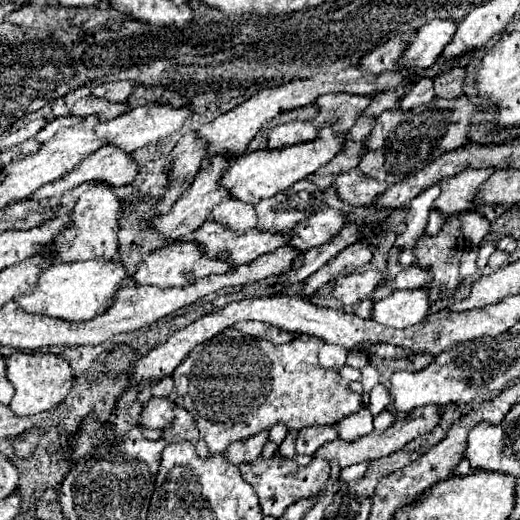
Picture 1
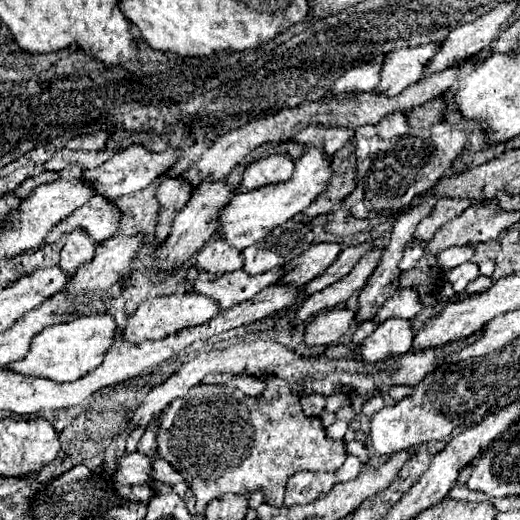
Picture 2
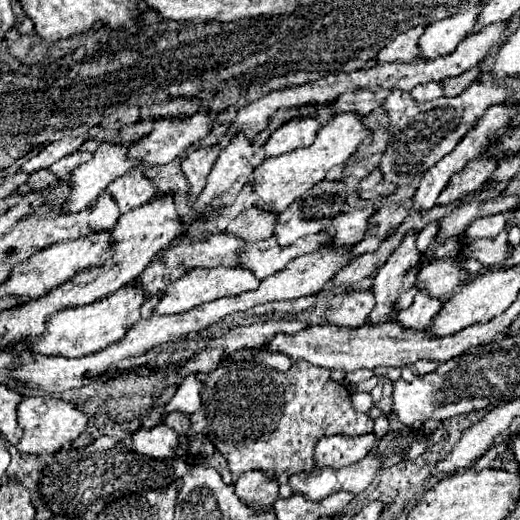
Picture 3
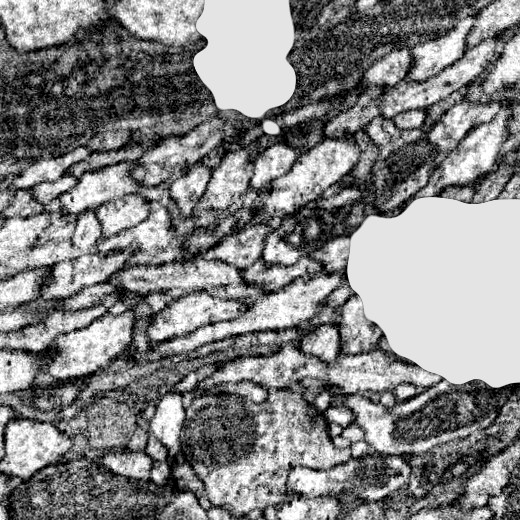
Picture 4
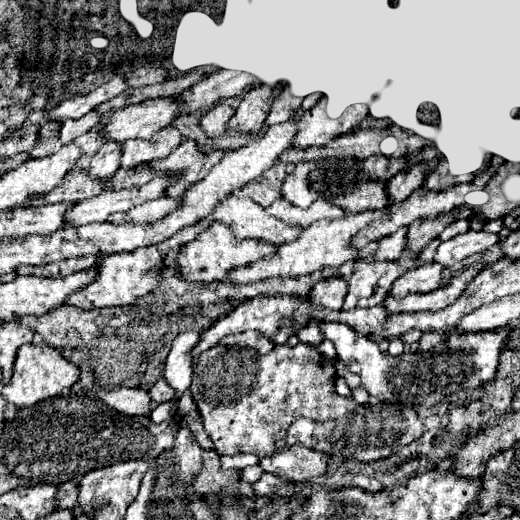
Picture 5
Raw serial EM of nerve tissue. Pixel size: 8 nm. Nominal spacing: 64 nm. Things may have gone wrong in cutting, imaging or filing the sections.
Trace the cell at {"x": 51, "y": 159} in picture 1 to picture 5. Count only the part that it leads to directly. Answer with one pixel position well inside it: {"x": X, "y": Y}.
{"x": 140, "y": 120}

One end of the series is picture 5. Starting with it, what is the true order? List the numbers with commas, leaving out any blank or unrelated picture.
5, 4, 3, 2, 1

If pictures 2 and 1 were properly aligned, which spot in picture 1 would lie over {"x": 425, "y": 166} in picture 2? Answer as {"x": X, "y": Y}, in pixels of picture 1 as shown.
{"x": 452, "y": 129}

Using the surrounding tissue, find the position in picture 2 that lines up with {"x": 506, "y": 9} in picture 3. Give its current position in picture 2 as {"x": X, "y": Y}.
{"x": 485, "y": 35}

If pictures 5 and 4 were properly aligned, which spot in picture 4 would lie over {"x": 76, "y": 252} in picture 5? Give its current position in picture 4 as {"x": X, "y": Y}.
{"x": 67, "y": 314}

